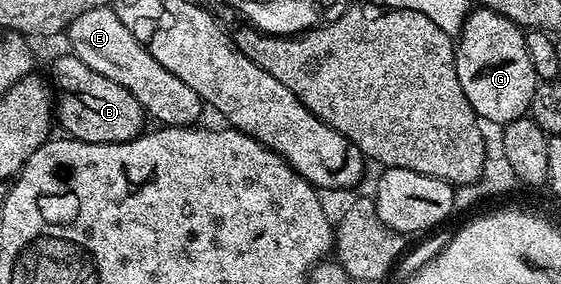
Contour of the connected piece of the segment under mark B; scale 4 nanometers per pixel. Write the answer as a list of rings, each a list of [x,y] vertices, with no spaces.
[[[70,52],[51,64],[50,74],[56,91],[56,122],[59,127],[62,125],[66,129],[63,131],[69,137],[92,144],[116,144],[132,140],[143,133],[144,111],[140,100],[136,100],[128,88],[116,84],[116,80],[100,76],[100,72],[88,68],[88,64]]]

